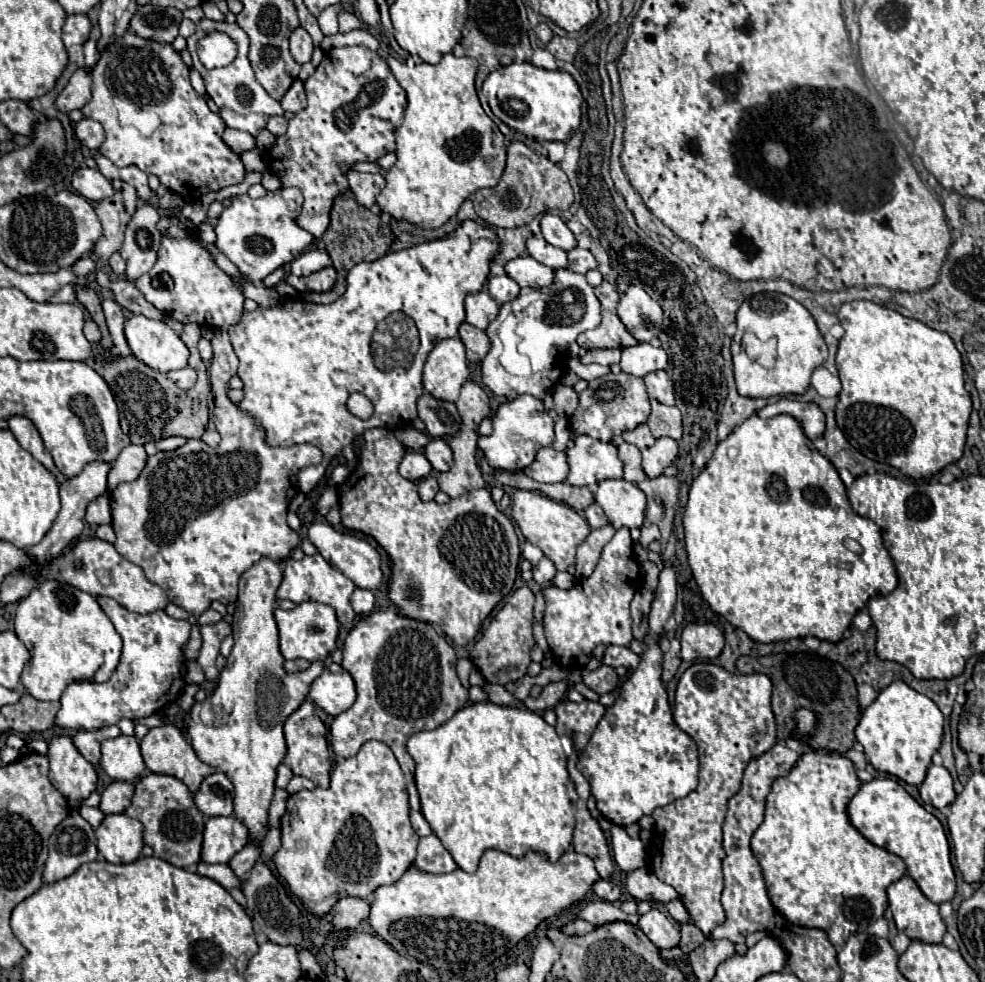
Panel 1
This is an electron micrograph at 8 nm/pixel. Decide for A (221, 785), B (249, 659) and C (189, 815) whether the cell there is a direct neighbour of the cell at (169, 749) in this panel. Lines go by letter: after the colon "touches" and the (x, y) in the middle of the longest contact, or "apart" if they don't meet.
A: touches (202, 780)
B: touches (195, 751)
C: touches (175, 778)

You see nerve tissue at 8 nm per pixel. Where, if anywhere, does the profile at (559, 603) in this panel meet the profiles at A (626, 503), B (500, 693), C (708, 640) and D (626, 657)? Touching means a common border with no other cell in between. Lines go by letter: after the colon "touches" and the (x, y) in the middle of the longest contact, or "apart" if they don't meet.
A: touches (623, 527)
B: apart
C: apart
D: touches (618, 644)

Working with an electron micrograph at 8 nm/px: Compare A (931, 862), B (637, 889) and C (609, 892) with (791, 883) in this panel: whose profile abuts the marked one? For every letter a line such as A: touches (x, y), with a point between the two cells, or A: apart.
A: touches (867, 838)
B: apart
C: apart

